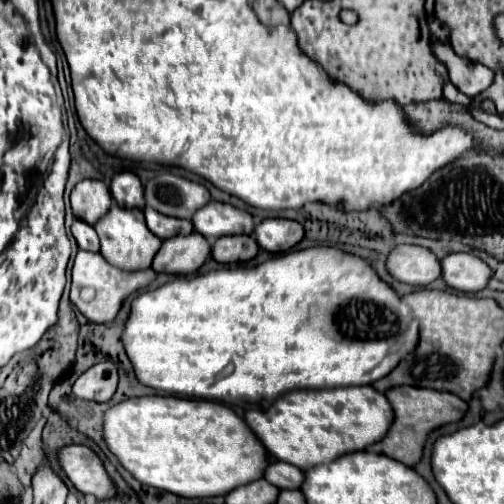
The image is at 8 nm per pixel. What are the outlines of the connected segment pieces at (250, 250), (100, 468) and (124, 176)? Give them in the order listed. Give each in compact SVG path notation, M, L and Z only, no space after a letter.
M236 235L236 237L220 237L212 247L212 257L218 263L242 263L250 261L258 253L258 243L250 235Z
M68 445L60 451L60 465L74 487L82 493L92 493L98 499L112 499L116 485L106 473L100 457L86 445Z
M118 173L112 179L110 193L124 209L144 209L144 187L134 173Z

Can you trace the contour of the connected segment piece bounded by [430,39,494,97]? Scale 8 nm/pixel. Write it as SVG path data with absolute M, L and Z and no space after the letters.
M430 41L430 49L434 51L437 59L448 69L450 81L456 85L458 91L462 91L468 97L476 97L482 91L486 91L494 81L494 71L474 63L466 57L458 57L454 53L449 42Z

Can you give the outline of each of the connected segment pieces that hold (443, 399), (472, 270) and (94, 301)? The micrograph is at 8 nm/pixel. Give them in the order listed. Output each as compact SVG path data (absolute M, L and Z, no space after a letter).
M402 385L402 387L392 387L386 393L388 393L388 401L392 403L392 407L396 411L396 421L394 421L392 429L388 431L388 435L384 437L384 441L374 443L372 447L368 447L368 451L384 453L408 467L416 467L418 461L422 459L422 451L424 451L430 431L434 431L442 425L448 425L448 423L458 423L468 411L468 403L448 391L416 389L416 387Z
M452 253L442 259L442 277L456 291L478 293L488 285L492 269L476 255Z
M78 251L74 267L72 267L72 287L70 287L70 301L76 305L76 309L92 323L110 323L116 319L124 299L142 289L148 287L156 279L154 269L144 271L120 271L118 267L112 267L100 253L90 251Z

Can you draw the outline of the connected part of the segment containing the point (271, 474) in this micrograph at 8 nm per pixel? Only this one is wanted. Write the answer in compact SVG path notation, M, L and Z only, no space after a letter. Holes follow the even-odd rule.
M272 461L264 473L266 481L270 481L272 485L280 487L280 489L300 489L304 483L304 471L298 467L292 467L284 461ZM298 475L300 475L300 483L298 483Z

